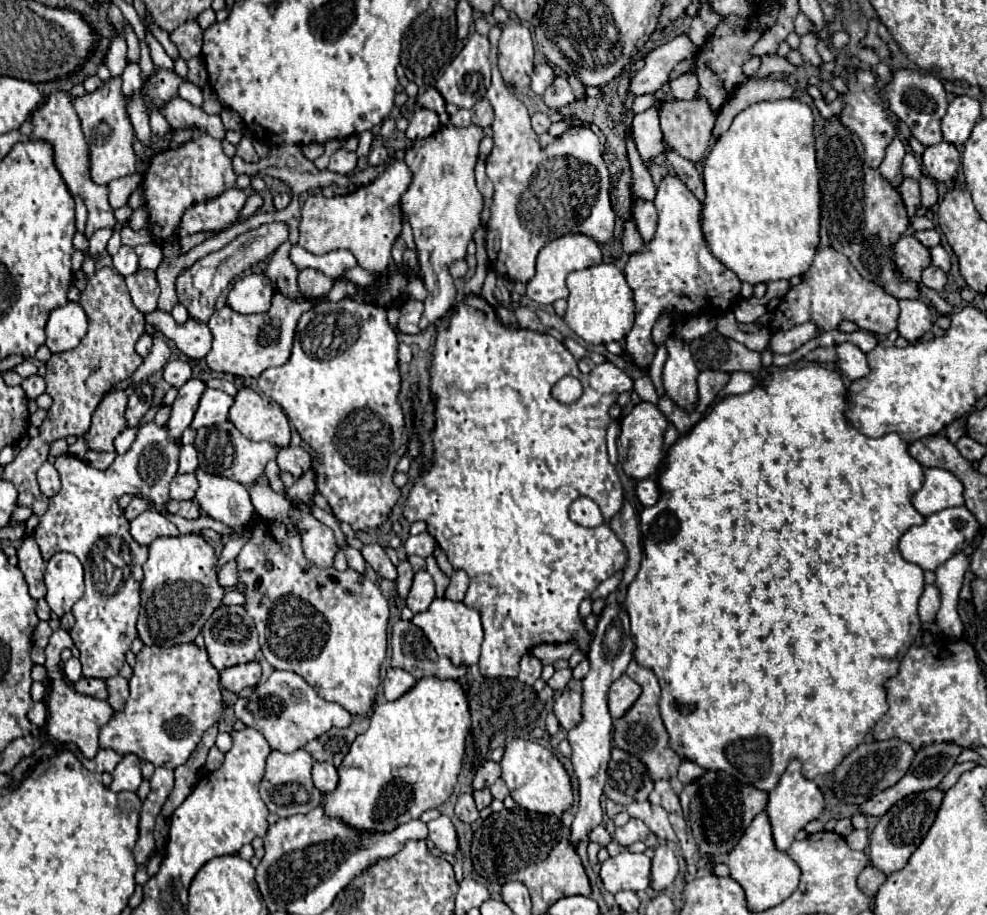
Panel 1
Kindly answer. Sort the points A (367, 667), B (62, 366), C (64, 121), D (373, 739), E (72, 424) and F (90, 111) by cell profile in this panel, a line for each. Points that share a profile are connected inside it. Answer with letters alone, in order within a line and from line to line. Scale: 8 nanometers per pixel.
A
B E
C
D
F

